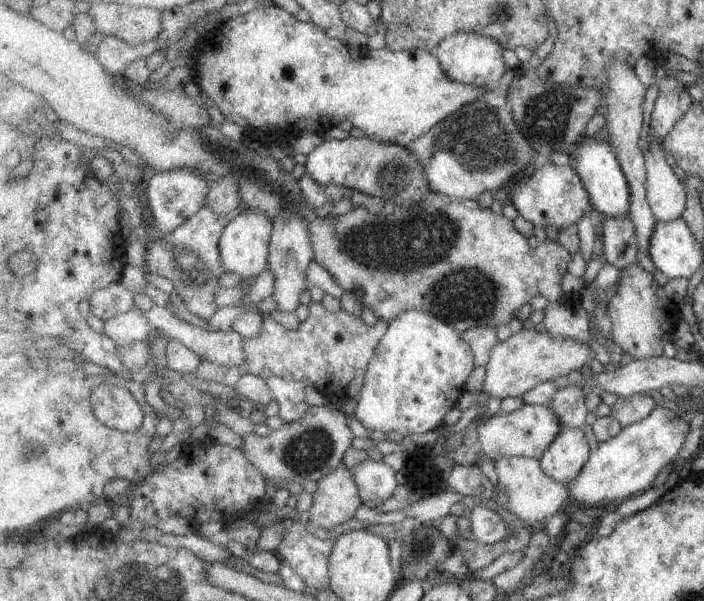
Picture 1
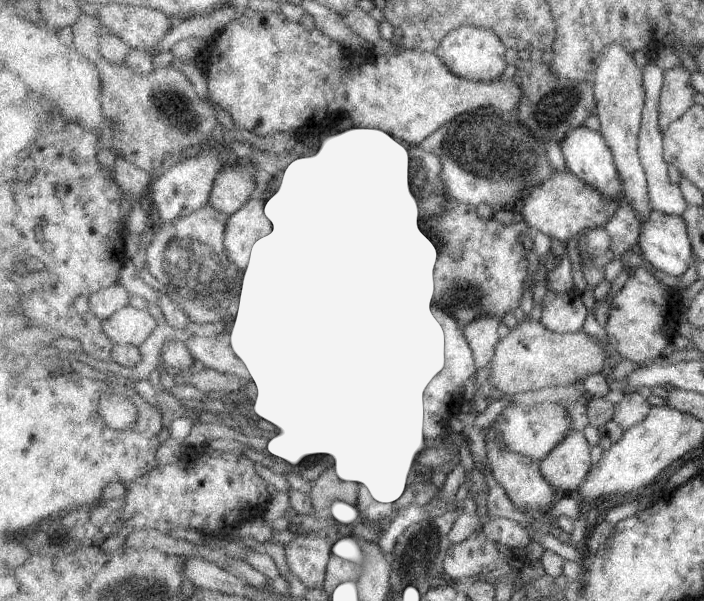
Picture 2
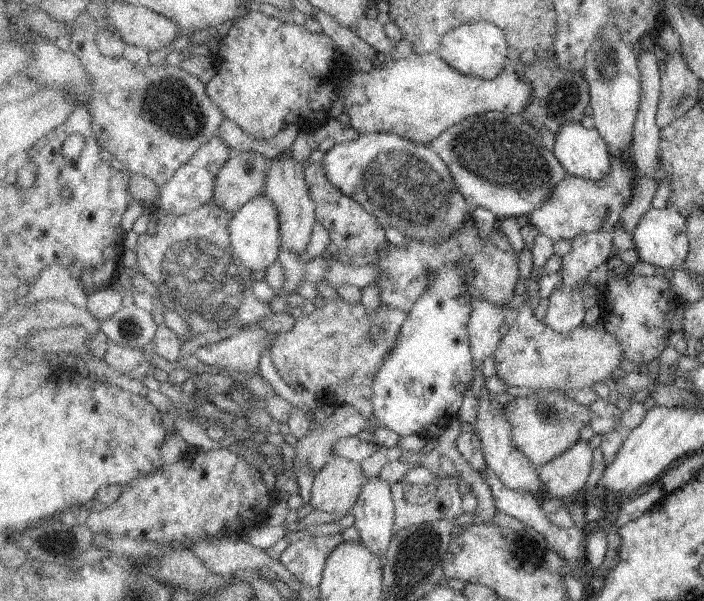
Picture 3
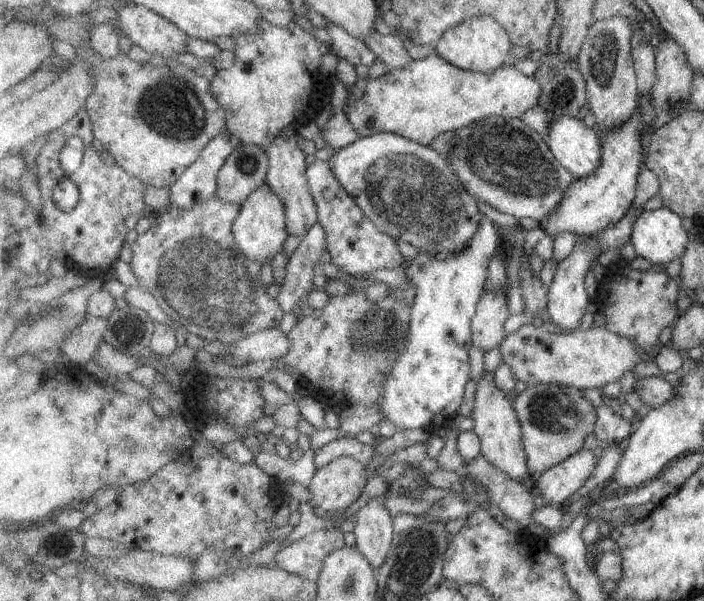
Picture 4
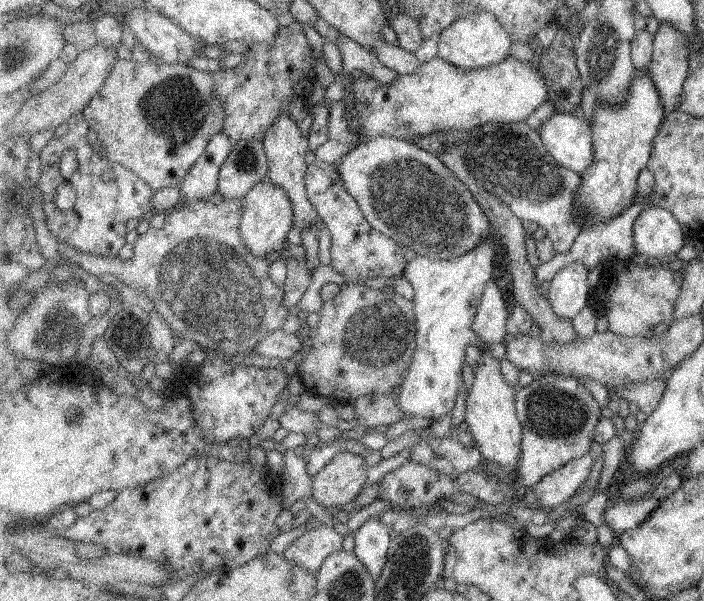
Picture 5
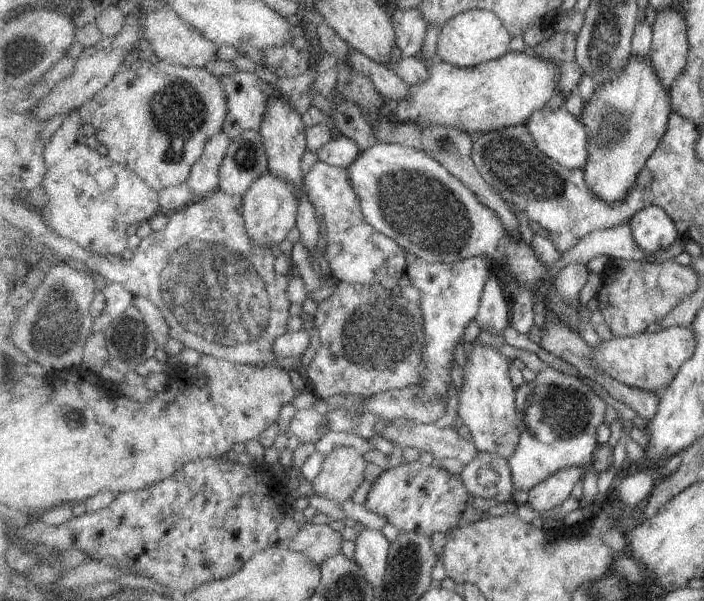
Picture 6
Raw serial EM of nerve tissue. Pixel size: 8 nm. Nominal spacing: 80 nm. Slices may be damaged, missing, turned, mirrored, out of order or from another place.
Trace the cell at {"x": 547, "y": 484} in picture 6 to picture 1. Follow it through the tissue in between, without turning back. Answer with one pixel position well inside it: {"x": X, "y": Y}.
{"x": 570, "y": 452}

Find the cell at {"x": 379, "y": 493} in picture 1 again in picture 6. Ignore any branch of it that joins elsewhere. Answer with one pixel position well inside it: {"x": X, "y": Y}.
{"x": 372, "y": 551}

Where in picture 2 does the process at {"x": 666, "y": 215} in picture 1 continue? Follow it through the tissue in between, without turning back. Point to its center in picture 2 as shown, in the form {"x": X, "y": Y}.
{"x": 665, "y": 197}

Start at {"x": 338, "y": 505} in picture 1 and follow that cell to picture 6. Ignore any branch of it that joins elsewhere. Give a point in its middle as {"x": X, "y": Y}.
{"x": 344, "y": 472}

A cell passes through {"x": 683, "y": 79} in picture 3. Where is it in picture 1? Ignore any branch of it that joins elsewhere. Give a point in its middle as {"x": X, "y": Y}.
{"x": 673, "y": 100}

